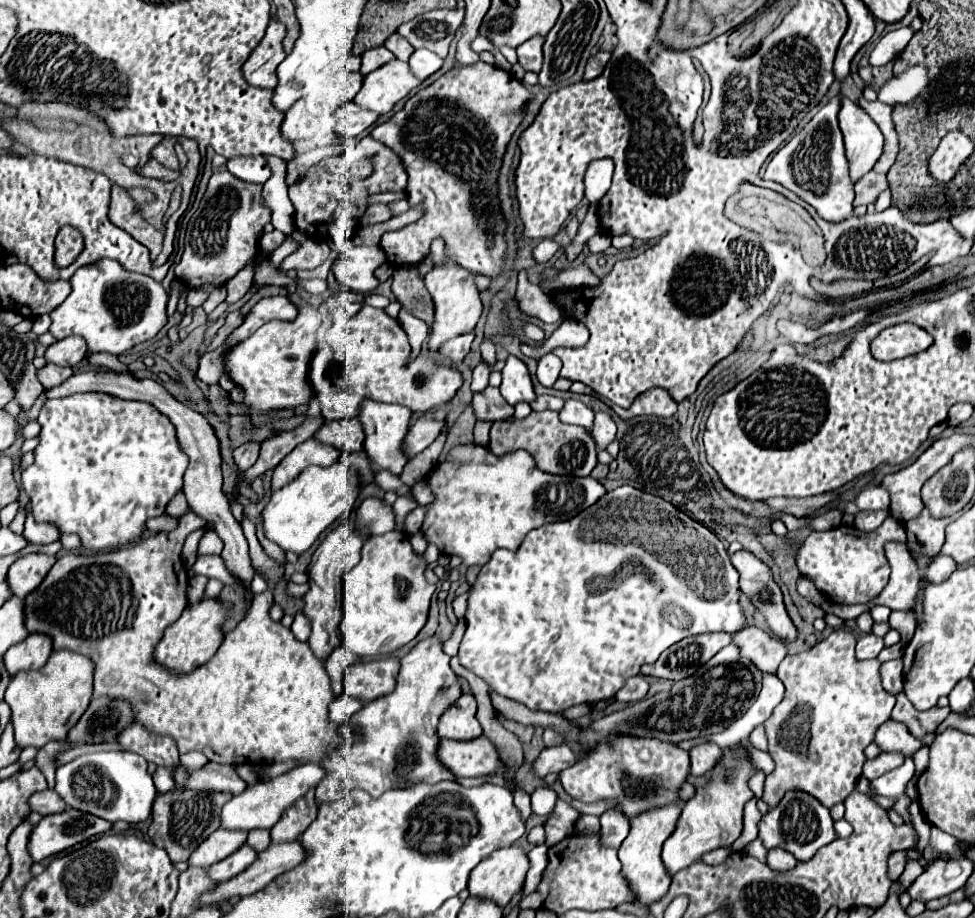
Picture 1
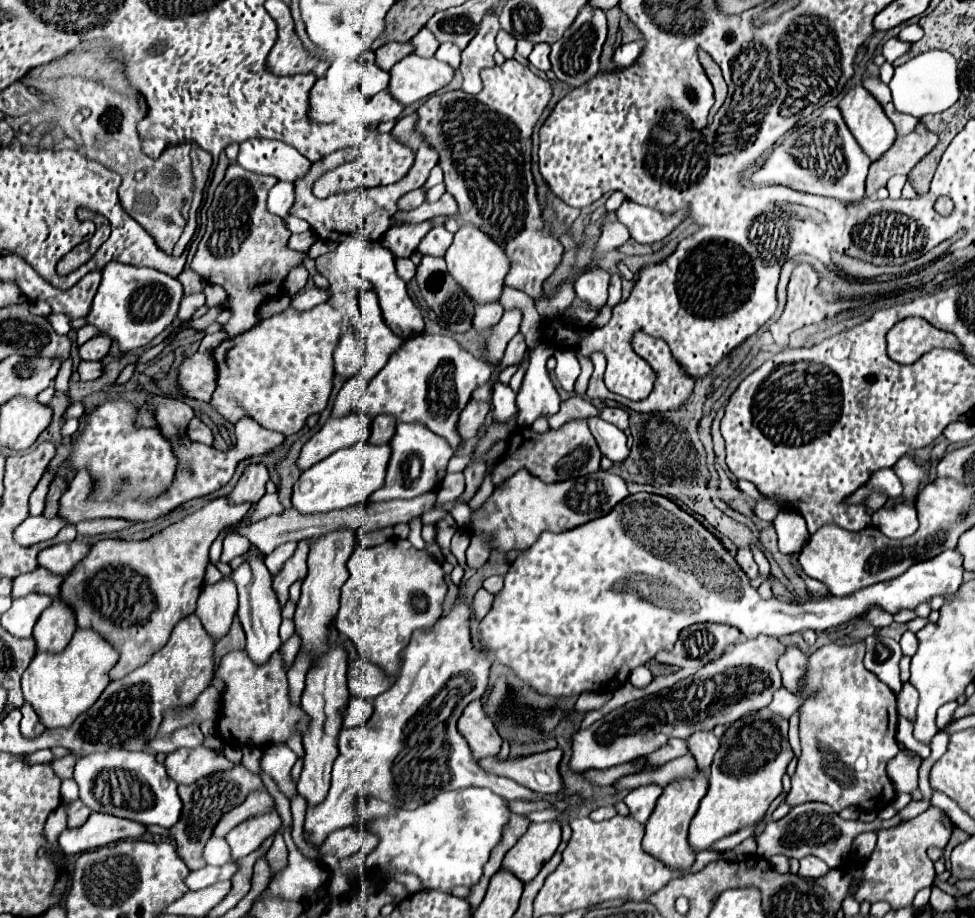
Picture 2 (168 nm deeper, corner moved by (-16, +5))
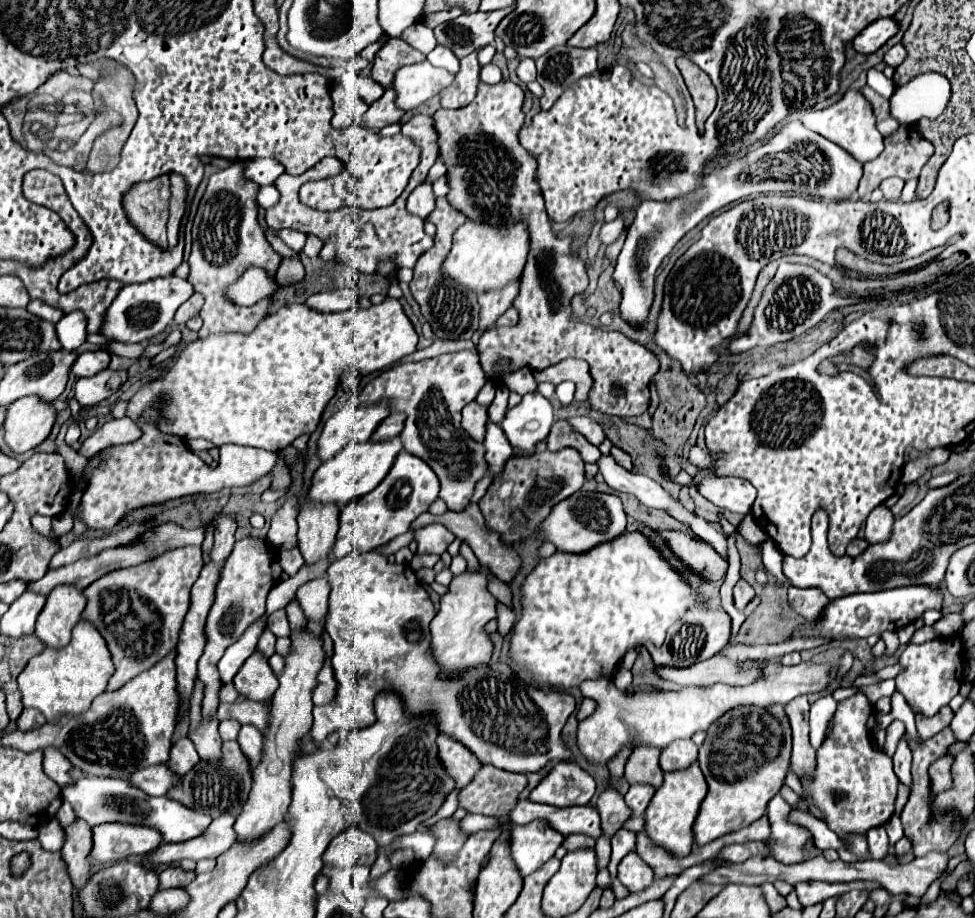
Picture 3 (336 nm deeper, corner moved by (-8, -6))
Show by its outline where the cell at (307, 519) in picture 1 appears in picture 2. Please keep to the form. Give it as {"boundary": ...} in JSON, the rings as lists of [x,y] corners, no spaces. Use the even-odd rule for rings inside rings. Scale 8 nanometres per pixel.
{"boundary":[[[356,442],[350,448],[338,450],[328,458],[320,460],[306,472],[302,472],[300,480],[294,486],[292,506],[302,512],[330,512],[348,506],[366,504],[368,498],[382,488],[386,466],[390,460],[390,444],[370,444],[370,442]]]}

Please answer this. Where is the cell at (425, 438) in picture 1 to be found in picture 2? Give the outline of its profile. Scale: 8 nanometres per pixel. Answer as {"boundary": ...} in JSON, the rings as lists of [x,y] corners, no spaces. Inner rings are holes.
{"boundary":[[[470,400],[470,402],[466,404],[464,412],[460,414],[460,436],[462,436],[464,440],[474,438],[474,436],[480,432],[482,424],[484,424],[484,420],[486,420],[488,410],[490,410],[490,402]]]}

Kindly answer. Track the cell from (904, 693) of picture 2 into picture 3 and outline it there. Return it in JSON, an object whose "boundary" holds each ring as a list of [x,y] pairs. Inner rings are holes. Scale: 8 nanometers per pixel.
{"boundary":[[[902,735],[900,743],[898,743],[898,747],[896,747],[896,753],[894,753],[894,771],[896,771],[898,779],[900,779],[904,785],[910,785],[910,783],[912,783],[910,763],[912,763],[912,751],[910,751],[910,747],[908,747],[906,735]]]}

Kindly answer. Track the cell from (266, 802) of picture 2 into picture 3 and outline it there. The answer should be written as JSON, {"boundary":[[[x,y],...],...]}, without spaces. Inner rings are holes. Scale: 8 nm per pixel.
{"boundary":[[[218,817],[208,825],[208,831],[204,835],[198,835],[196,839],[188,839],[184,843],[162,843],[152,855],[152,863],[172,863],[180,859],[208,859],[208,857],[218,857],[224,851],[228,851],[234,841],[236,833],[232,829],[234,817]]]}

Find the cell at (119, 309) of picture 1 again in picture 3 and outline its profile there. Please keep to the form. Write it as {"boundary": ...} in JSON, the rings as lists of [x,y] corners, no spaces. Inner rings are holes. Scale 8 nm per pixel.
{"boundary":[[[158,277],[150,279],[146,283],[126,285],[118,291],[116,299],[108,307],[108,313],[104,313],[104,327],[100,327],[100,335],[108,339],[116,339],[120,343],[140,343],[156,337],[162,333],[174,319],[176,309],[194,293],[192,285],[184,279],[172,277]]]}

